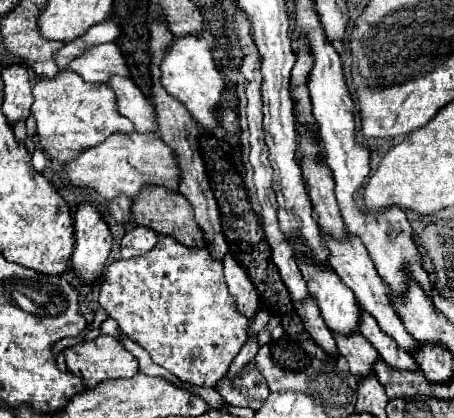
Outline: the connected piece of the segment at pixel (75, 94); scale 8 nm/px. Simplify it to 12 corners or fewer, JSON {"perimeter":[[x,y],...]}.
{"perimeter":[[39,77],[37,141],[69,161],[133,131],[105,83]]}

